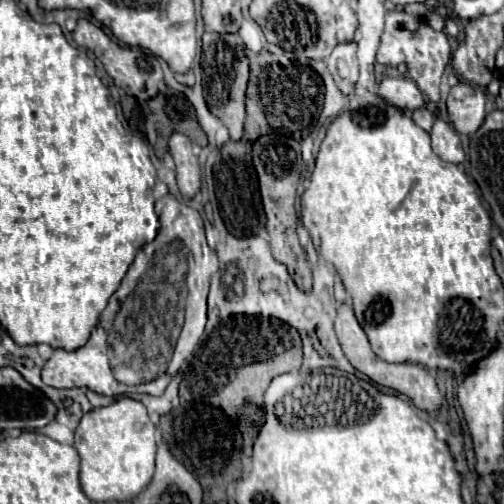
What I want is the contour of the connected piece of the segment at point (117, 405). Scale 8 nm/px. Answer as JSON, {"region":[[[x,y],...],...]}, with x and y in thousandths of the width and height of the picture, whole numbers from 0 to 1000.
{"region":[[[238,788],[234,796],[190,808],[171,819],[151,851],[151,895],[161,911],[159,962],[163,974],[183,994],[258,994],[298,958],[306,942],[306,903],[310,903],[310,847],[302,843],[290,808],[258,788]]]}

